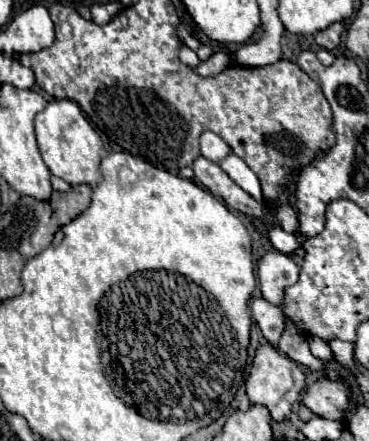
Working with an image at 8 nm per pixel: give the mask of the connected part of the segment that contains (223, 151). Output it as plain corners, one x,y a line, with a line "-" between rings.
203,132
201,134
201,154
211,160
211,162
219,162
229,154
229,146
225,144
223,138
219,138
215,132

